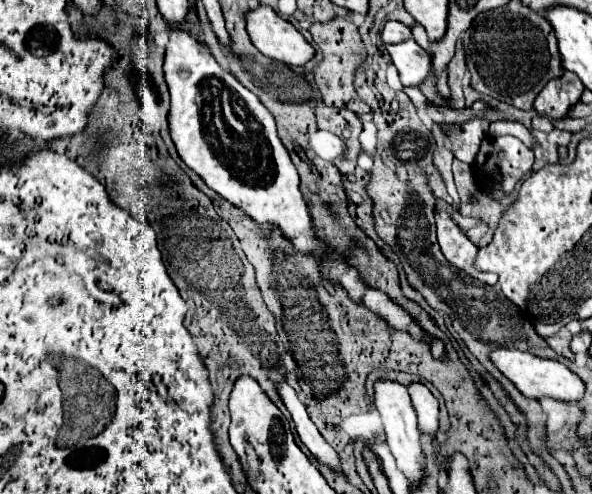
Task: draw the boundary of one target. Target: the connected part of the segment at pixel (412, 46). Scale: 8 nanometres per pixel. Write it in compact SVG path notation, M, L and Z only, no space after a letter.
M414 39L386 45L390 63L396 67L404 87L416 87L430 77L430 57Z

